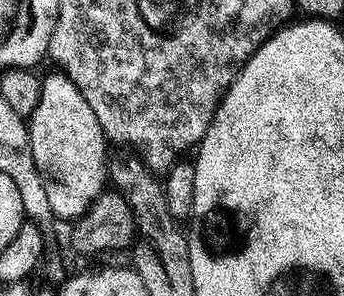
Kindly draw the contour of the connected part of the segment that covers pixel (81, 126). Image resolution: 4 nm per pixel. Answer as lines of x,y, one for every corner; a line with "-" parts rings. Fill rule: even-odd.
57,72
43,75
38,104
26,121
30,152
34,152
34,164
38,164
38,172
46,184
50,208
58,218
81,218
96,197
105,193
108,182
109,143
102,124
98,124
98,116
94,116
94,108
86,104
86,96
78,92
67,75

